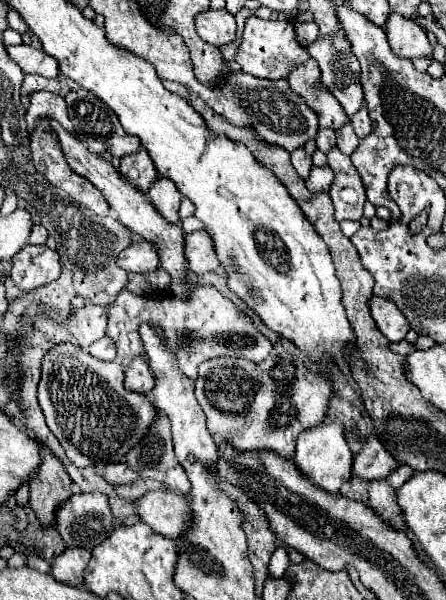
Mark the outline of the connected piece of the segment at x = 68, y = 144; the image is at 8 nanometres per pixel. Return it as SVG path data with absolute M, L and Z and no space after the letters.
M50 119L50 129L56 133L60 149L64 153L68 165L72 167L72 171L76 171L78 175L86 177L92 185L96 185L102 191L102 195L106 197L110 209L116 211L120 223L126 225L130 231L142 235L146 241L156 243L158 253L160 253L160 267L166 269L170 273L170 277L172 277L172 285L170 285L172 293L182 297L182 299L188 297L186 293L188 293L188 283L192 281L192 271L188 269L188 261L184 257L184 231L182 231L182 227L166 221L156 211L156 207L152 205L152 201L148 199L146 193L142 193L136 185L128 183L110 161L104 161L98 153L92 153L82 141L78 141L70 131L66 131L56 119Z

